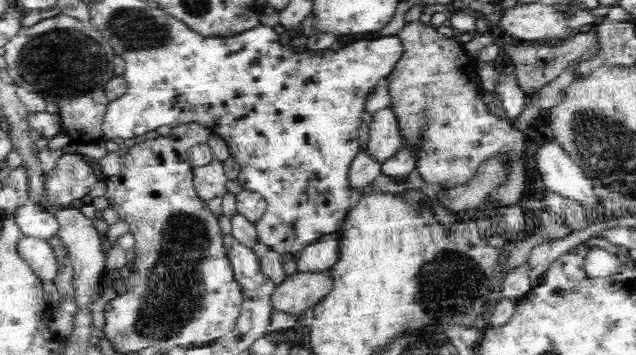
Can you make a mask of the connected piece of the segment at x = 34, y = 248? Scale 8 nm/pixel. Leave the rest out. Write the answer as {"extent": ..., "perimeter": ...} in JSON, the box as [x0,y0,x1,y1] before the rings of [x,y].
{"extent":[17,236,58,286],"perimeter":[[[22,236],[18,241],[17,253],[19,254],[19,257],[35,271],[35,274],[41,279],[41,282],[45,283],[46,286],[51,286],[51,281],[58,273],[58,266],[55,253],[48,241],[43,241],[39,238],[31,238],[30,241],[28,241],[25,236]]]}

